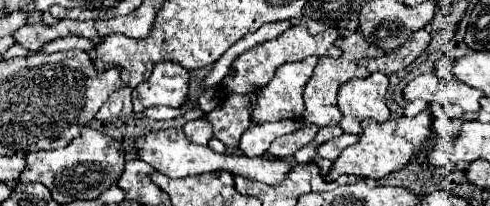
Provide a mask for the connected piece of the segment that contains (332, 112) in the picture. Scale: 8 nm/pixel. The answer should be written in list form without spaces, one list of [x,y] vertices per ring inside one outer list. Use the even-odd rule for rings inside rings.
[[[349,34],[337,40],[337,46],[343,50],[343,54],[333,60],[333,58],[321,58],[315,66],[315,72],[311,76],[311,80],[305,86],[305,112],[303,112],[303,120],[305,122],[313,122],[319,126],[331,126],[331,124],[339,124],[341,120],[341,112],[337,108],[337,92],[339,88],[349,82],[351,78],[367,78],[369,72],[365,68],[357,66],[357,60],[367,56],[367,42],[361,34]]]

